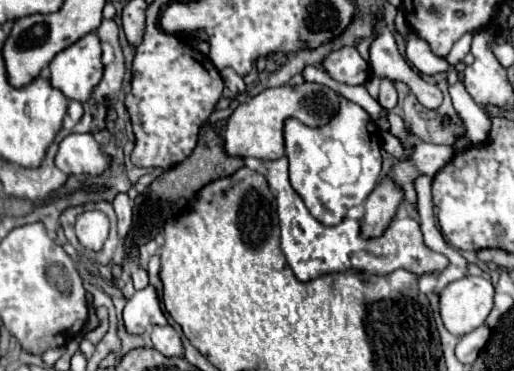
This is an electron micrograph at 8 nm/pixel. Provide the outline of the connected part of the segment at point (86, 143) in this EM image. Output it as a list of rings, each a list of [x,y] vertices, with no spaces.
[[[91,133],[67,135],[59,143],[59,151],[55,155],[55,165],[65,175],[99,175],[109,167],[109,163],[111,159],[101,151]]]

